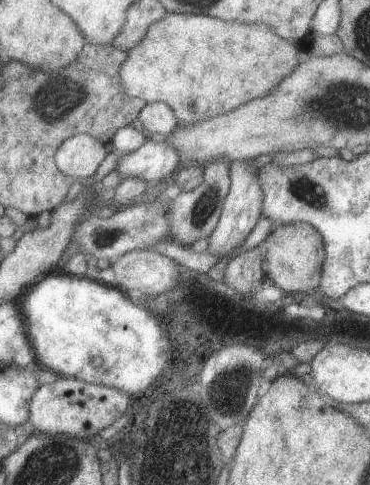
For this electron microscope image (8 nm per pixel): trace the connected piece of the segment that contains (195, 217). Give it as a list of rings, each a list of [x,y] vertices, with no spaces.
[[[219,156],[204,164],[204,178],[201,185],[189,191],[183,191],[174,200],[171,199],[170,224],[173,242],[191,246],[195,241],[209,237],[220,220],[222,207],[230,190],[230,165],[228,157]]]

